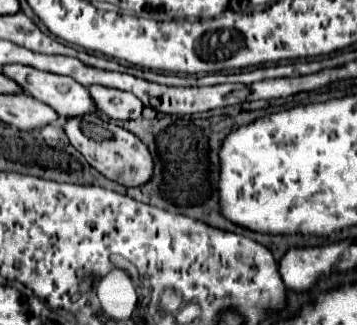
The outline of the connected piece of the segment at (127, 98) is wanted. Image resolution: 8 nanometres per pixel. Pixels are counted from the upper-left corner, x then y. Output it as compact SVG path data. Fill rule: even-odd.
M91 85L87 89L89 89L89 95L93 95L97 109L111 119L135 119L141 115L143 105L131 93L103 87L103 85Z

